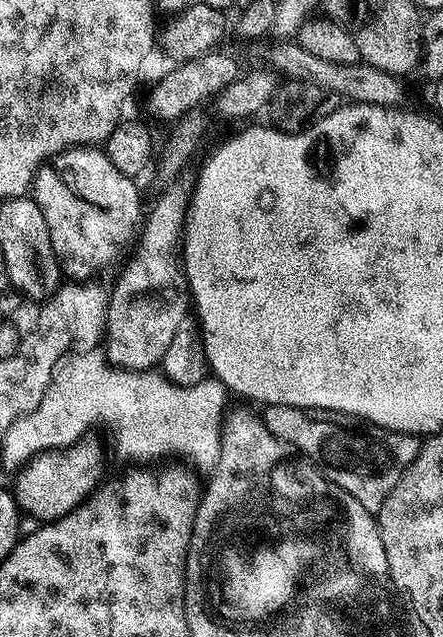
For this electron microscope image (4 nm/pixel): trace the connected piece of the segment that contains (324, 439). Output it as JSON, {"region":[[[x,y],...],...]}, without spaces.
{"region":[[[269,405],[263,411],[266,412],[261,412],[262,424],[281,443],[288,444],[299,456],[313,463],[331,483],[356,497],[356,501],[371,513],[378,512],[384,501],[388,501],[392,489],[396,489],[402,474],[418,456],[419,436],[389,431],[352,415],[292,405]]]}

